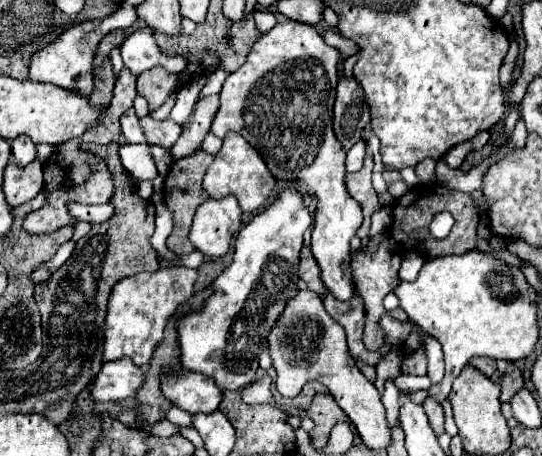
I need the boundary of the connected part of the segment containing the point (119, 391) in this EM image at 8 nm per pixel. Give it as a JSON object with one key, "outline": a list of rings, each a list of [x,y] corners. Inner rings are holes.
{"outline":[[[117,359],[103,363],[103,369],[95,377],[91,397],[95,401],[123,401],[137,395],[143,387],[145,375],[131,359]]]}

